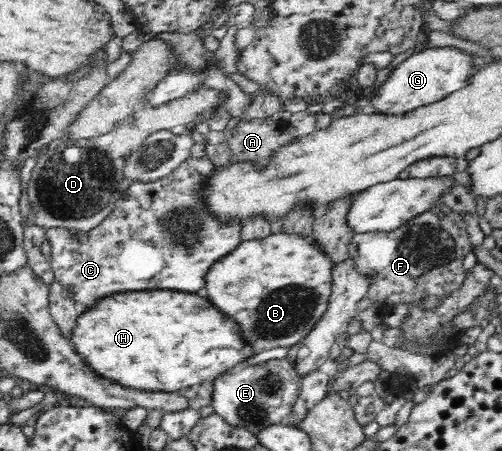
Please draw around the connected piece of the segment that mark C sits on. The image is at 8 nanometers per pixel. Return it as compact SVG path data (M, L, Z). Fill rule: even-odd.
M207 155L204 157L190 157L186 159L182 164L176 166L168 175L157 178L154 181L143 182L140 180L134 180L124 187L122 195L116 200L114 209L110 212L110 215L100 223L94 229L90 231L74 233L72 229L66 229L62 227L48 228L45 231L46 239L48 239L48 245L50 249L50 265L52 273L55 275L55 280L64 286L64 289L69 293L70 299L74 300L74 303L84 307L84 311L90 311L98 305L98 301L102 301L104 297L110 297L110 295L116 295L116 293L122 293L122 291L146 291L146 289L176 289L176 291L200 291L206 287L208 283L208 271L212 269L212 265L220 259L224 259L226 255L234 252L236 247L243 241L240 229L244 227L245 221L240 219L232 219L228 217L228 223L221 221L217 217L216 213L212 212L208 208L206 191L208 188L208 181L212 176L215 176L219 171L218 165L212 165L212 161L208 159Z

